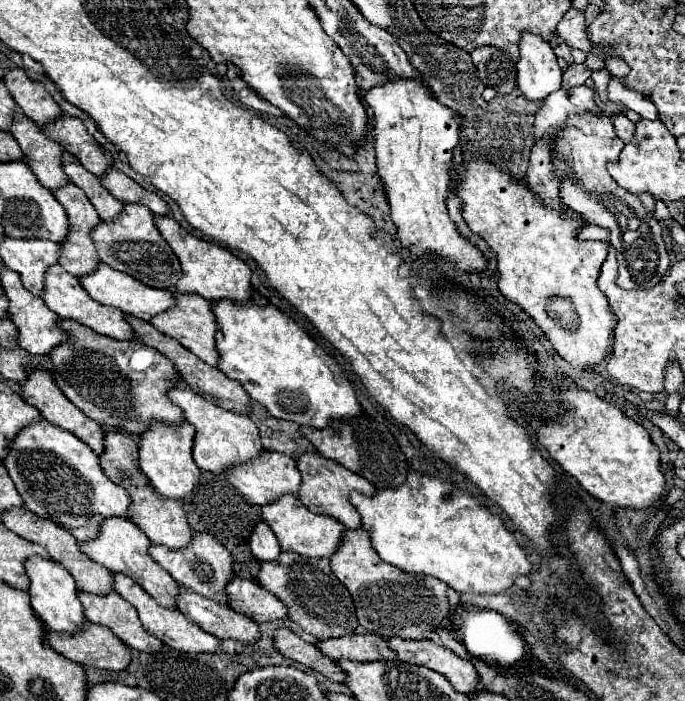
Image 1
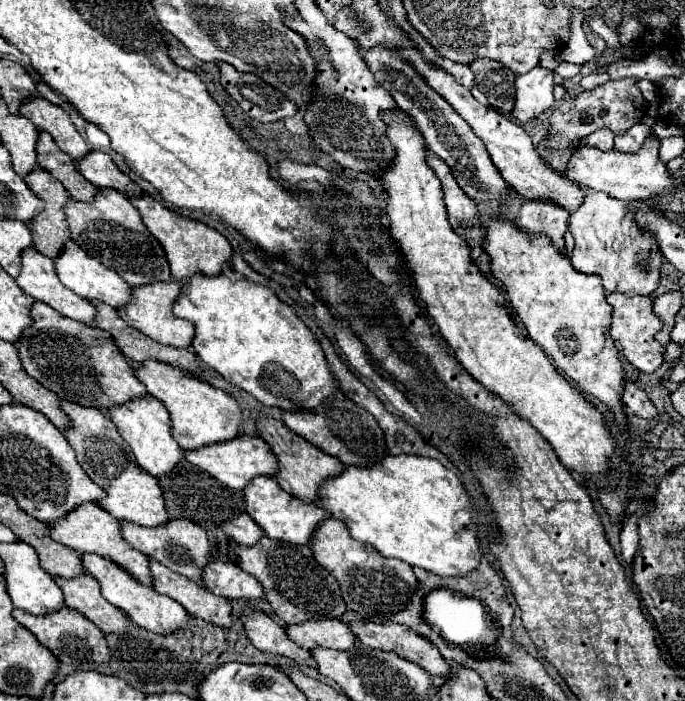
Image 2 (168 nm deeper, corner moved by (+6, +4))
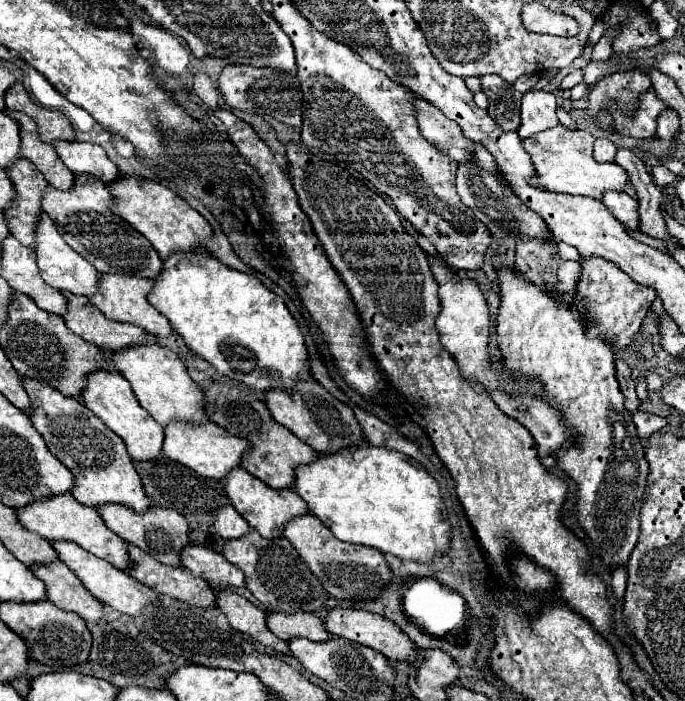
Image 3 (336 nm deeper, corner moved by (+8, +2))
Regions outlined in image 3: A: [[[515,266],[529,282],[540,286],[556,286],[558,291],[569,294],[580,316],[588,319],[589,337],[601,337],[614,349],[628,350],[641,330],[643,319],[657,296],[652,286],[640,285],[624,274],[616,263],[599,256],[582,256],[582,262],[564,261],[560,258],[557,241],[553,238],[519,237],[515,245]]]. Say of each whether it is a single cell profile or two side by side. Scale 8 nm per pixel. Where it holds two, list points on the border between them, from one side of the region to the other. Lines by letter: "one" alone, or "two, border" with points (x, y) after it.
A: two, border (580, 263), (576, 280), (573, 297)

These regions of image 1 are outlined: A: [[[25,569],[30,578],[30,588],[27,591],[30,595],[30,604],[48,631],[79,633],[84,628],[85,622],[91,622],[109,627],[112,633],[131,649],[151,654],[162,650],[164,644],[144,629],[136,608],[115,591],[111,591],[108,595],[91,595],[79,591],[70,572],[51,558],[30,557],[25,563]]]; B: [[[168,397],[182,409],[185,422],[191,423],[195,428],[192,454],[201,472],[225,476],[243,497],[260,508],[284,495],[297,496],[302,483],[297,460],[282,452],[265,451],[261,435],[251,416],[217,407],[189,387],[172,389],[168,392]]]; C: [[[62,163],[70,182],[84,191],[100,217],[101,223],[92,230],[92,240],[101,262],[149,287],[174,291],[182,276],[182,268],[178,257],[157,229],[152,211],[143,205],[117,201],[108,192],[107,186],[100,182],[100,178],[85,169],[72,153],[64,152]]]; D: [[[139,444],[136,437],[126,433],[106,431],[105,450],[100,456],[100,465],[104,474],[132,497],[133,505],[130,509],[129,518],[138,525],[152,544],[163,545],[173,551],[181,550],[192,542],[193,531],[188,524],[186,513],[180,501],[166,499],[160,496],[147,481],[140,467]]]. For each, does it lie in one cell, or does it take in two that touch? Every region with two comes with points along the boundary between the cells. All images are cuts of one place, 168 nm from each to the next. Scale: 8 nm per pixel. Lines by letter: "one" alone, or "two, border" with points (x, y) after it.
A: two, border (79, 591), (77, 597), (83, 606), (83, 614), (87, 621)
B: two, border (264, 449), (254, 460), (230, 467), (226, 471), (226, 476)
C: two, border (124, 204), (121, 212), (113, 220), (101, 221)
D: one

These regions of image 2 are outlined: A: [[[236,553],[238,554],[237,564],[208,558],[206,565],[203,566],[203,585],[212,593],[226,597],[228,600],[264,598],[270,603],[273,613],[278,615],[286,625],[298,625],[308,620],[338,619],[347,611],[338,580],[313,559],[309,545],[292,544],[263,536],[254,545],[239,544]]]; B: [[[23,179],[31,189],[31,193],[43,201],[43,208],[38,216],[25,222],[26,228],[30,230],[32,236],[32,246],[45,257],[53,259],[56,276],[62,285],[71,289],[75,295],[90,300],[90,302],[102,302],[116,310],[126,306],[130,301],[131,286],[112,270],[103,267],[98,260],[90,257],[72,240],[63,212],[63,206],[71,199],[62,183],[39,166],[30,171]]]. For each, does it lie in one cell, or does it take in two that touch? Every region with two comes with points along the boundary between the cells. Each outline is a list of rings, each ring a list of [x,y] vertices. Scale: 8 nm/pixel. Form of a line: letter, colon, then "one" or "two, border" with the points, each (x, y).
A: two, border (237, 563), (257, 580), (262, 587), (264, 597)
B: two, border (70, 238), (67, 238), (62, 243), (58, 254), (52, 258)

